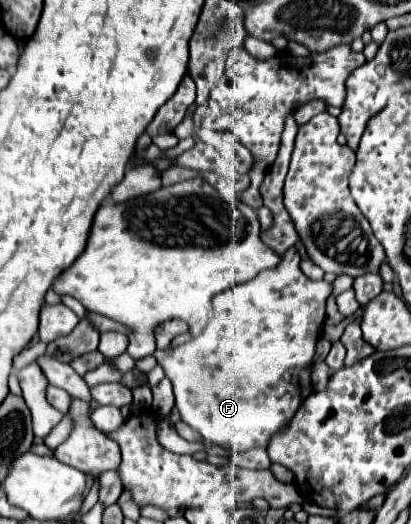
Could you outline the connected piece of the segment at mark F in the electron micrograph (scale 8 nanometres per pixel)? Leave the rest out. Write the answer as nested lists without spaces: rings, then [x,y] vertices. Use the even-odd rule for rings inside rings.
[[[294,247],[284,255],[278,267],[262,271],[252,281],[218,293],[214,297],[214,317],[202,335],[186,341],[174,351],[154,353],[174,385],[176,407],[182,421],[196,429],[204,441],[232,451],[266,447],[270,437],[292,419],[312,393],[312,357],[316,341],[322,335],[324,307],[330,295],[332,283],[324,279],[312,281],[300,271],[300,255]]]

